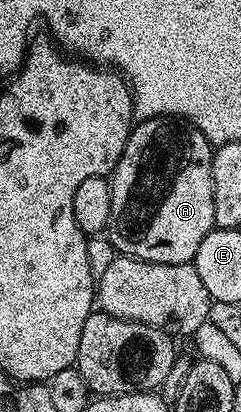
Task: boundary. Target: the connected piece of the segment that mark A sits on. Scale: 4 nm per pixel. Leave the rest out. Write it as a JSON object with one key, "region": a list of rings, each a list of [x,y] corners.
{"region":[[[150,117],[141,120],[128,136],[126,147],[110,174],[112,220],[106,230],[115,252],[138,261],[159,265],[186,265],[196,260],[198,243],[214,227],[214,146],[196,125],[175,117]]]}

